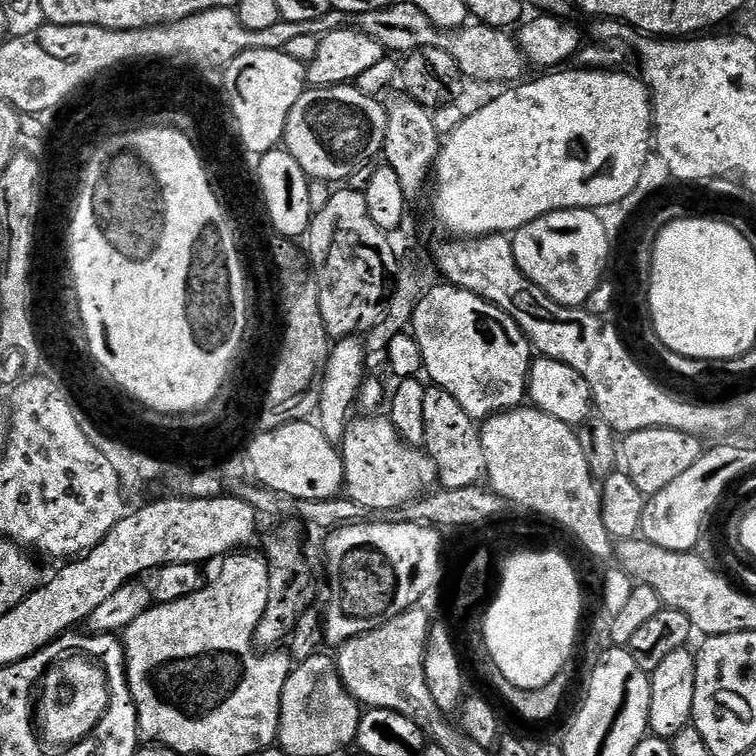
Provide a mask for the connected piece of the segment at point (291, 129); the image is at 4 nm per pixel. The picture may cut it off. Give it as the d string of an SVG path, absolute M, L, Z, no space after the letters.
M355 83L339 84L333 88L309 87L302 94L302 98L294 102L294 110L290 110L290 118L286 118L282 144L294 158L294 162L302 166L309 181L321 180L328 185L336 186L341 182L347 182L362 165L372 164L375 156L379 157L383 153L387 121L387 107L377 97L362 94Z

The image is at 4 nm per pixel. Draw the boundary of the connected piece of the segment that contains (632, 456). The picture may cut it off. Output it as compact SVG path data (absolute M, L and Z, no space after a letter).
M651 428L627 433L617 443L617 465L619 471L625 472L638 486L638 490L645 496L658 494L658 490L666 490L670 482L677 480L694 462L698 462L702 451L702 440L699 436L682 434L682 430L666 430L665 428Z

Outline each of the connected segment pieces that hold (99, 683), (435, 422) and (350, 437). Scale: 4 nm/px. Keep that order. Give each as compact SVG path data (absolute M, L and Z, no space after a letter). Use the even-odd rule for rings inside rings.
M64 658L43 673L44 689L40 701L34 704L34 727L45 745L53 744L57 750L71 748L80 743L96 726L108 709L110 690L108 676L99 663L87 658Z
M432 386L428 388L425 403L426 438L423 447L428 448L428 456L436 467L436 476L445 489L474 487L485 479L484 455L477 421L462 410L462 405L454 399L454 394Z
M380 414L361 417L361 420L353 419L349 423L344 441L338 446L340 457L344 459L347 499L361 503L375 514L395 513L421 495L424 480L420 477L420 468L412 457L413 449L396 433L391 420Z

